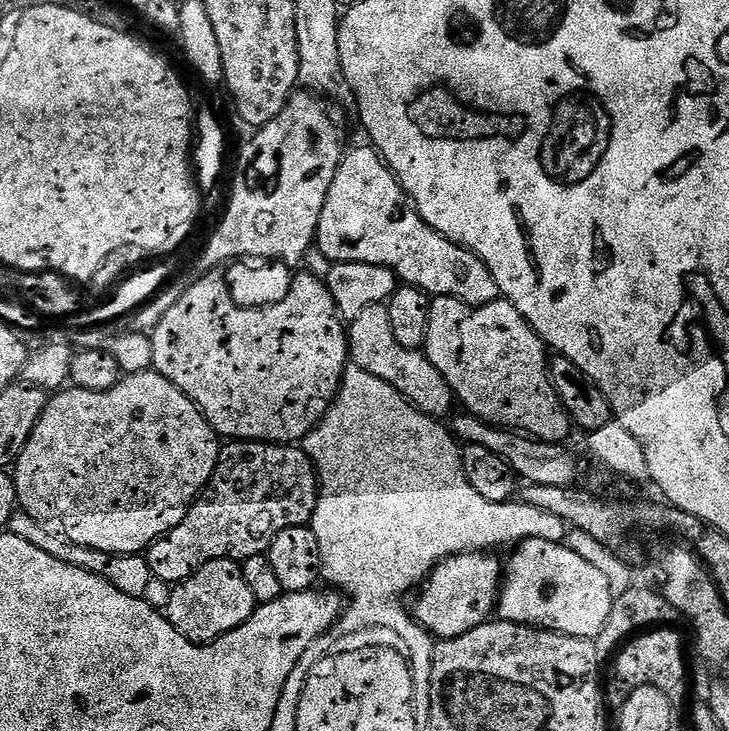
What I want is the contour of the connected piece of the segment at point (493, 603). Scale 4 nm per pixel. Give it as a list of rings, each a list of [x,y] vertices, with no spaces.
[[[469,551],[461,556],[452,556],[436,565],[432,575],[423,581],[420,597],[416,600],[416,612],[414,608],[414,619],[433,637],[440,640],[458,638],[479,624],[488,623],[497,611],[501,587],[502,564],[492,554]]]

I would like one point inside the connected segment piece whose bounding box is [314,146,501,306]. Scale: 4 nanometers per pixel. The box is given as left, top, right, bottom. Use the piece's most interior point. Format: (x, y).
(369, 218)

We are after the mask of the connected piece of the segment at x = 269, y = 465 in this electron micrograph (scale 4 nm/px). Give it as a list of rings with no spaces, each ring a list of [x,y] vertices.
[[[258,440],[228,442],[220,449],[214,474],[203,492],[189,508],[186,518],[167,536],[147,549],[148,565],[153,577],[170,585],[178,585],[194,575],[206,562],[234,560],[243,562],[262,556],[287,528],[311,525],[318,499],[316,466],[303,447],[286,444],[265,444]]]

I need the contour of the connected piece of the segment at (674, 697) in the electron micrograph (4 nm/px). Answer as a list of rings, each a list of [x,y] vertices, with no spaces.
[[[660,626],[655,630],[645,631],[635,638],[629,639],[617,651],[614,657],[616,676],[624,690],[650,686],[662,690],[666,698],[670,698],[673,706],[680,703],[688,696],[688,664],[684,661],[684,644],[680,636],[668,626]]]

